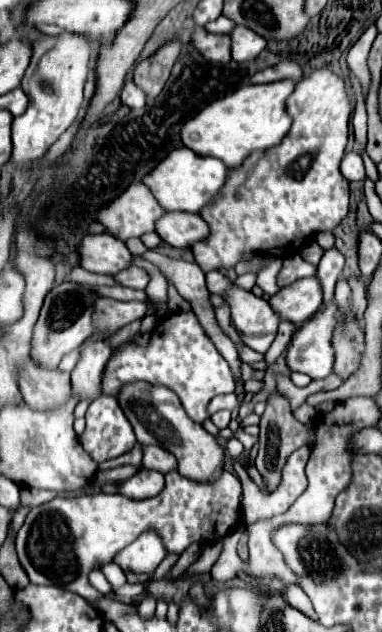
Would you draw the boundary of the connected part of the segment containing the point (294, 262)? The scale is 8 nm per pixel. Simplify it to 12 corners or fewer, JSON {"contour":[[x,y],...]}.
{"contour":[[299,254],[287,256],[277,276],[277,284],[313,276],[317,266],[307,264]]}

